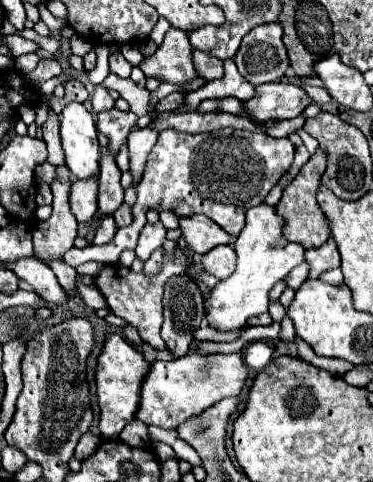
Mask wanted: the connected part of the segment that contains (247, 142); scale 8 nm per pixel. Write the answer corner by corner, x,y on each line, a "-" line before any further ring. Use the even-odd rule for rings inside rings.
164,129
158,143
152,147
142,181
138,183
138,201
132,207
134,223
118,229
116,237
106,245
88,245
84,249
68,249
64,261
78,267
86,261
116,263
124,249
134,249
140,229
146,225
148,209
172,209
178,217
190,217
202,213
216,221
226,233
238,237
244,227
246,211
260,205
270,189
288,171
294,159
294,145
284,137
276,139
266,133
248,129
220,129
212,133
180,133
-
194,151
194,161
192,161

